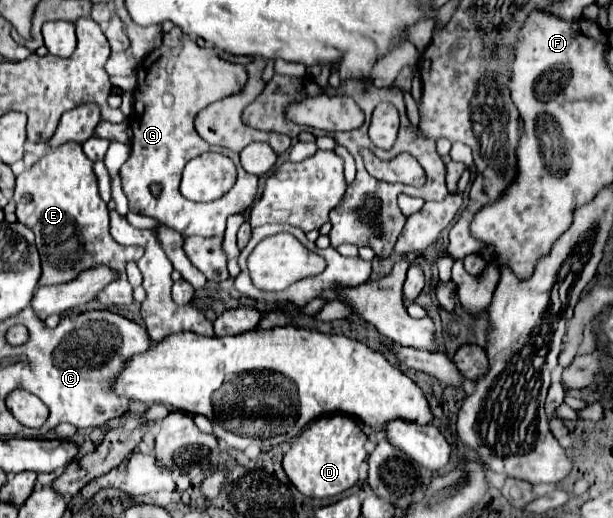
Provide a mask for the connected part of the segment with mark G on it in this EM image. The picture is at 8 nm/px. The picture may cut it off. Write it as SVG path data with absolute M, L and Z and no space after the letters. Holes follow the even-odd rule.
M178 27L164 35L160 49L152 51L152 55L140 63L140 79L134 91L134 111L130 117L132 155L120 167L122 189L130 199L130 211L158 219L160 223L176 229L182 237L224 237L226 219L230 215L244 213L252 205L258 191L258 177L240 167L238 153L218 145L208 145L202 137L198 137L194 117L206 105L240 91L244 83L246 71L242 65L228 63L214 51L198 47L198 43L184 35ZM204 151L220 151L230 157L238 167L238 179L224 197L212 203L194 203L184 199L178 187L186 163ZM152 183L162 185L162 193L158 197L150 193Z

